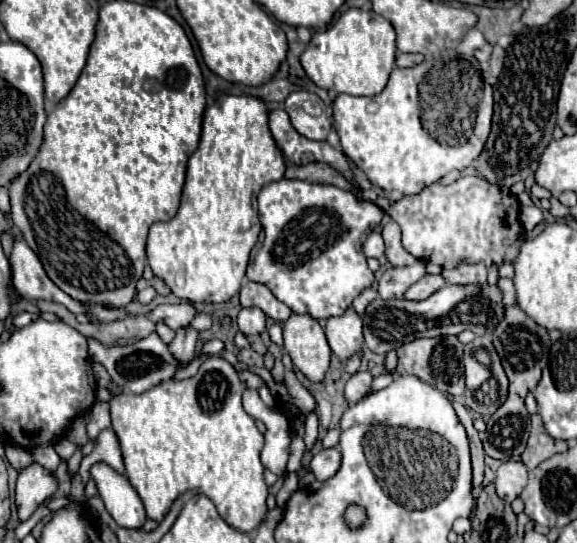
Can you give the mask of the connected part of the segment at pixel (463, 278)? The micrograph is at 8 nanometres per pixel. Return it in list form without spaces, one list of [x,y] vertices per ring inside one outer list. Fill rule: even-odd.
[[[461,264],[459,268],[453,270],[443,270],[441,272],[447,284],[479,284],[485,286],[487,284],[487,270],[483,264]]]

